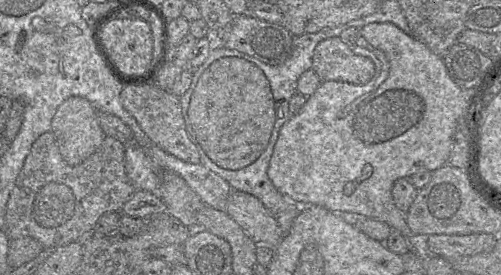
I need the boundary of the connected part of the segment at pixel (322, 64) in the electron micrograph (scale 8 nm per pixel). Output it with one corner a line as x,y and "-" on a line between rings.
339,37
321,41
314,49
312,67
321,82
341,81
365,85
374,78
375,65
355,54

